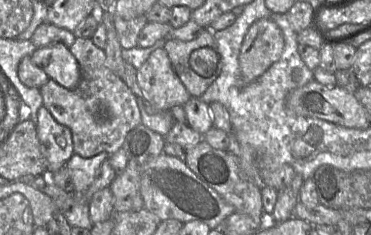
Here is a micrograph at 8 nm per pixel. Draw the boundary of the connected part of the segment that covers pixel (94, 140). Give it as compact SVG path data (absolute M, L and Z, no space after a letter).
M75 38L74 44L69 49L78 62L80 82L75 89L70 90L62 87L53 79L49 79L40 88L43 105L58 123L71 130L75 154L83 158L91 158L101 152L107 152L111 155L123 146L127 134L133 128L142 124L136 98L121 78L107 66L105 51L95 46L91 39Z

